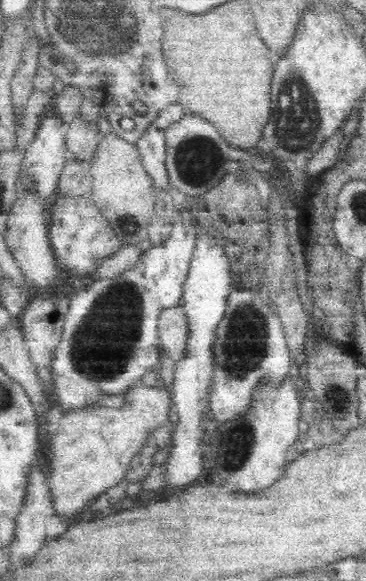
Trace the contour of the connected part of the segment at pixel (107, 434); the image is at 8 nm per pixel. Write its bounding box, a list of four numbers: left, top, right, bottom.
[45,377,176,521]

